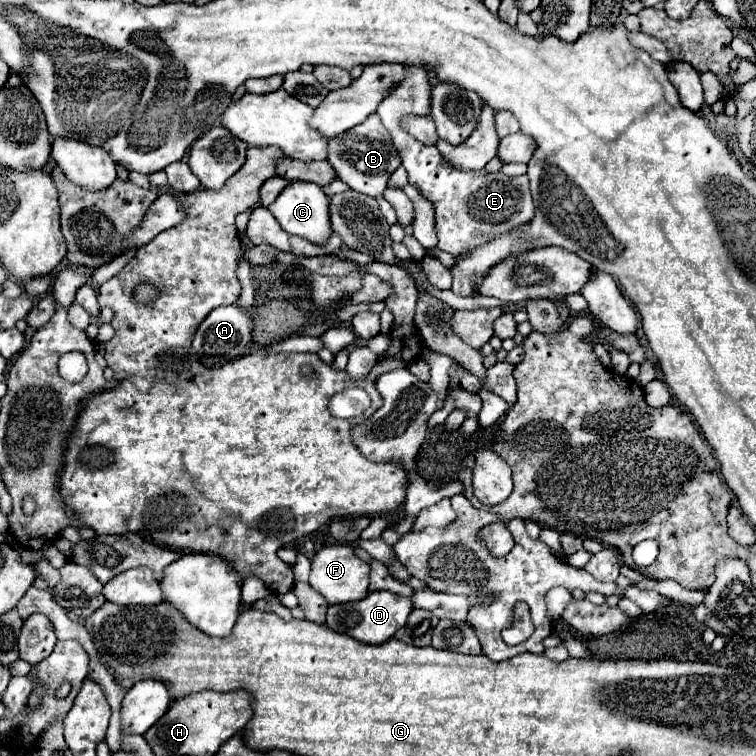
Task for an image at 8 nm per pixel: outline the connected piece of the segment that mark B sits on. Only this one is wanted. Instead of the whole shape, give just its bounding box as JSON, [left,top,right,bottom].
[328,113,400,197]

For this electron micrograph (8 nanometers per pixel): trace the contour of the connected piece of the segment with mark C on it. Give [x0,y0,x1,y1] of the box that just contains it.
[268,181,332,245]

